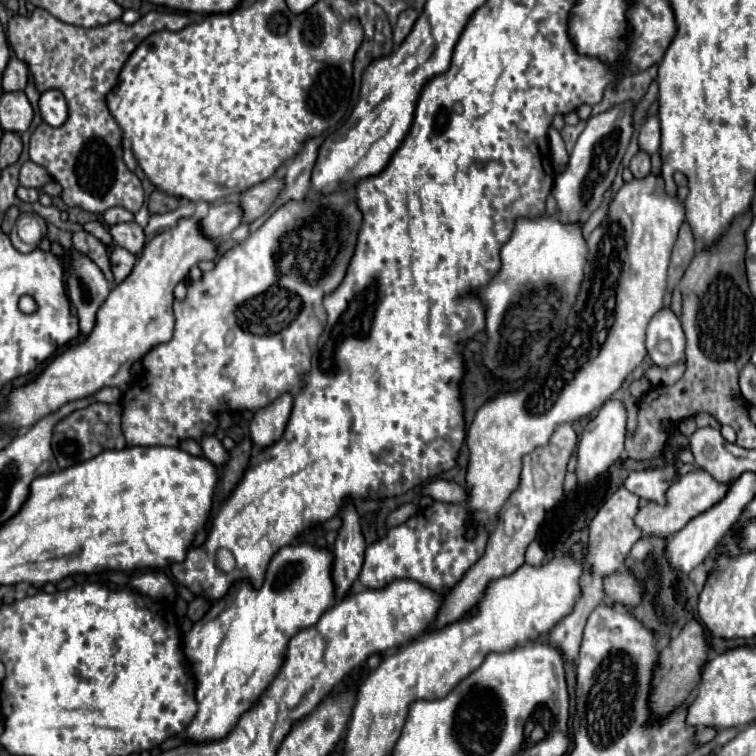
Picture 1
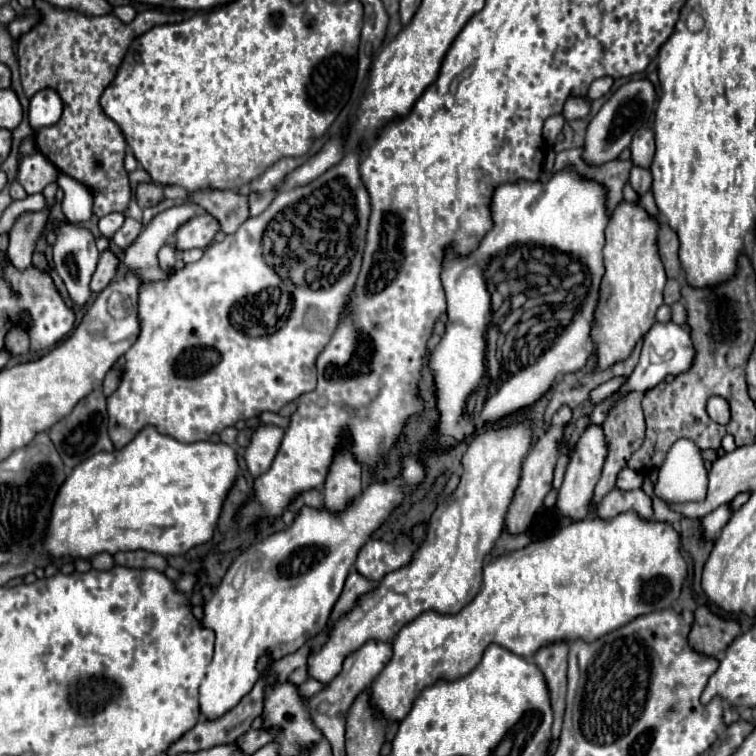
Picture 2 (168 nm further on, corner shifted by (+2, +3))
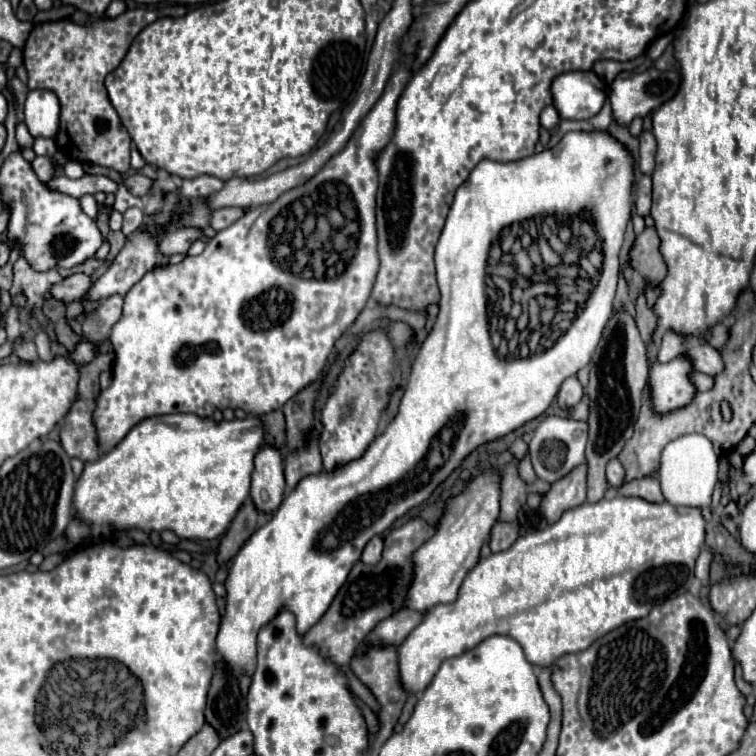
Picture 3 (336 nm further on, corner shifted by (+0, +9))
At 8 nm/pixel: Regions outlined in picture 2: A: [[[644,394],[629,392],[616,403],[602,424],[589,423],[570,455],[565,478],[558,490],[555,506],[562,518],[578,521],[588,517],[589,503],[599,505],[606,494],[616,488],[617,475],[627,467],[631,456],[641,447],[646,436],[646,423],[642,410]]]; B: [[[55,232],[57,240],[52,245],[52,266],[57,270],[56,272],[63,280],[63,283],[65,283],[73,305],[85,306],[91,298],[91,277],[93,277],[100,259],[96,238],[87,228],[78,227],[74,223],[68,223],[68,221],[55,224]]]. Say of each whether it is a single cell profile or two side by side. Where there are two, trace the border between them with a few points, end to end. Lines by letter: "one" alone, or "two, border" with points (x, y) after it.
A: two, border (602, 424), (608, 449), (605, 452), (600, 478), (593, 490), (592, 501)
B: one

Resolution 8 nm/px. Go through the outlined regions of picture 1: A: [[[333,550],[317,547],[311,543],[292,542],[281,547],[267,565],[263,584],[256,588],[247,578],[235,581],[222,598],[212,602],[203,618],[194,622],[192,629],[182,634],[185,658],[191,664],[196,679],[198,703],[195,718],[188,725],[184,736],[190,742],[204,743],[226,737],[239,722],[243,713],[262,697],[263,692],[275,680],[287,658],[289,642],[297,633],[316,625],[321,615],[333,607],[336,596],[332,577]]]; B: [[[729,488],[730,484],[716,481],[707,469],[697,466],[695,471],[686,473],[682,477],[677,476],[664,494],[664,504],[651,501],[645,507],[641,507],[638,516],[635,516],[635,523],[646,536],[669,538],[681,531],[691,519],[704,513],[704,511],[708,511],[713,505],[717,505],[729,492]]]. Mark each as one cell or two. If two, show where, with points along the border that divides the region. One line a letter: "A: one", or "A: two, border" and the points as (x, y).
A: one
B: one

